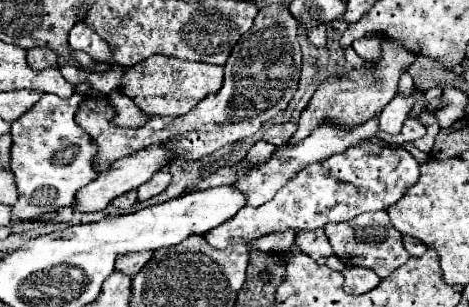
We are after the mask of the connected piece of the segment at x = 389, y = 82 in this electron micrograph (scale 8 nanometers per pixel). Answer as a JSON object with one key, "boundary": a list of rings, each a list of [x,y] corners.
{"boundary":[[[385,38],[381,42],[381,58],[377,62],[367,64],[367,68],[351,70],[343,76],[325,78],[315,90],[309,106],[303,110],[299,118],[299,130],[291,138],[291,142],[299,142],[313,132],[313,126],[321,122],[321,118],[337,118],[337,122],[345,122],[345,126],[357,126],[357,122],[365,122],[373,114],[379,114],[397,94],[397,84],[401,74],[413,64],[417,54],[407,50],[401,42]]]}

